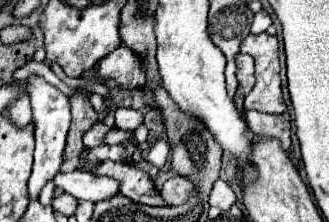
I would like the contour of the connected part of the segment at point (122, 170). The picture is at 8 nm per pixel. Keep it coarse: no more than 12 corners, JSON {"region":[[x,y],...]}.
{"region":[[103,160],[95,176],[111,176],[119,192],[137,204],[163,206],[143,170]]}

